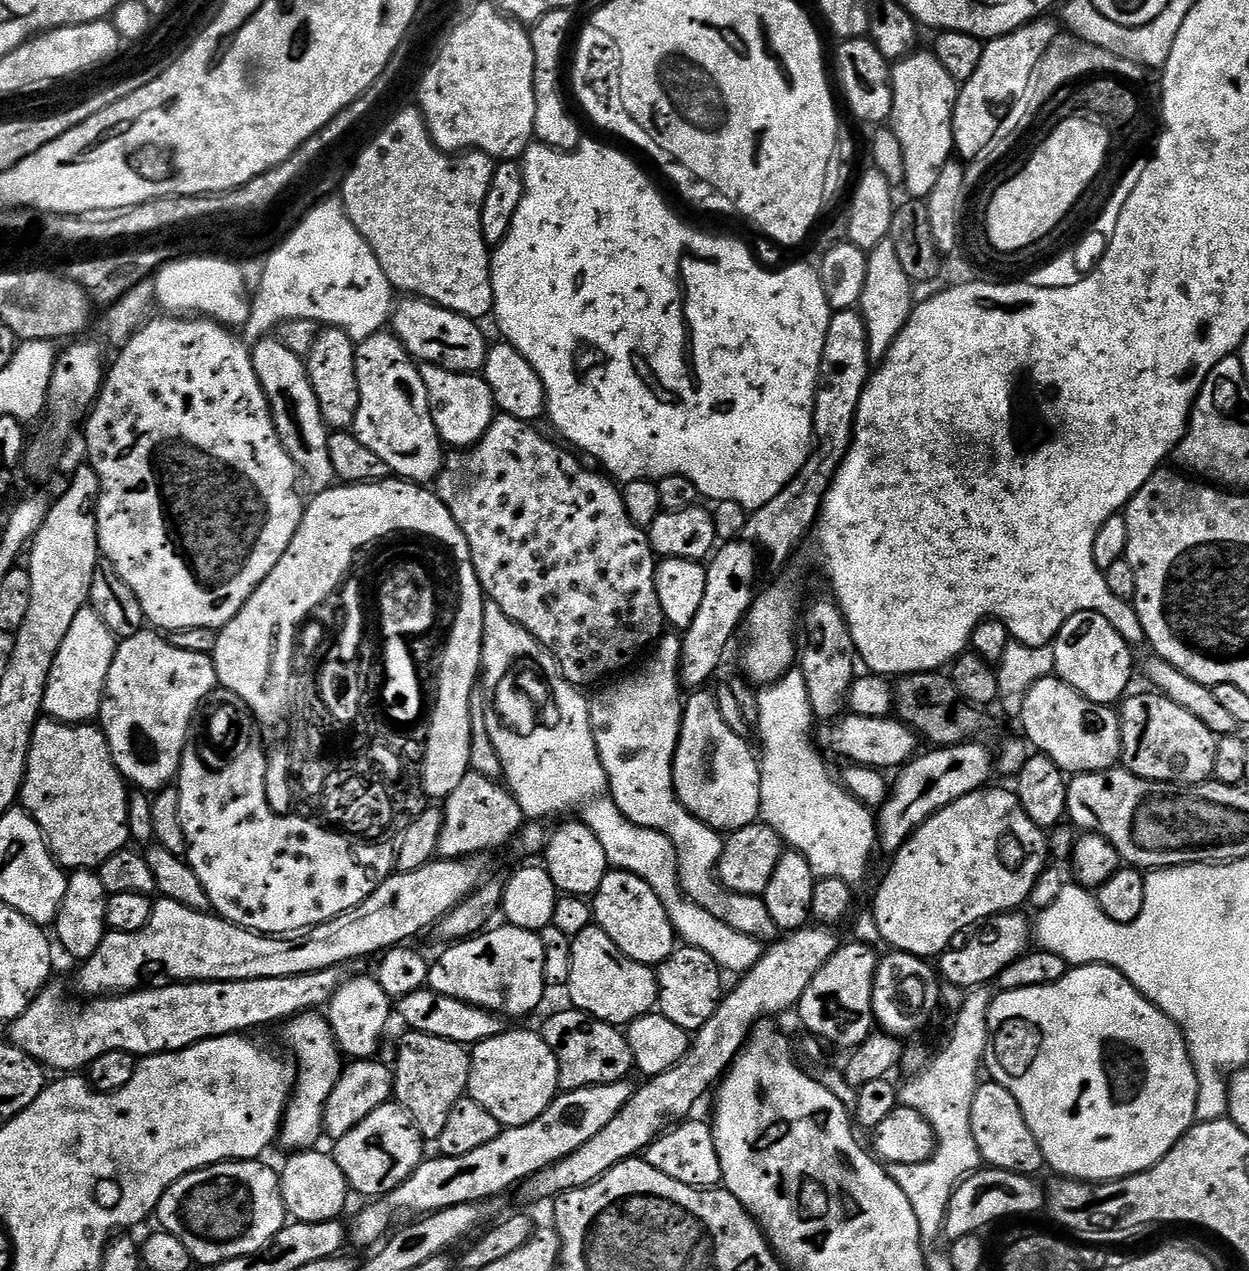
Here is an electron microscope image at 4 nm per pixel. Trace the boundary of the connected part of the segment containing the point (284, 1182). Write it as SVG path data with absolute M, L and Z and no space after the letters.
M301 1150L289 1155L284 1169L279 1169L280 1189L285 1213L296 1222L326 1222L340 1220L348 1204L350 1189L346 1174L338 1166L335 1155L321 1150Z

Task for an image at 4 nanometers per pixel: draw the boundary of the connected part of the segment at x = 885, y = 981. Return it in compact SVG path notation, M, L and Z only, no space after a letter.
M895 950L881 955L876 965L876 982L872 1013L875 1023L887 1034L897 1038L914 1033L928 1020L928 1016L937 1008L940 1000L942 980L937 969L932 968L922 956L912 956L908 952Z

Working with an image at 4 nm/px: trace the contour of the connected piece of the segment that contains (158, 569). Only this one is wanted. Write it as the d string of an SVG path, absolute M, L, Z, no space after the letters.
M160 314L157 320L154 320L154 318L149 319L137 327L133 335L125 339L122 345L124 345L124 349L117 354L116 361L113 364L111 361L104 377L104 385L100 387L100 395L96 397L95 404L92 405L82 424L82 429L84 428L84 444L88 447L86 460L87 463L92 465L100 479L100 497L96 500L96 529L98 530L100 551L103 559L111 564L112 569L122 578L122 582L126 582L126 586L130 586L130 590L134 590L134 598L138 598L138 602L142 602L145 621L153 629L163 630L165 633L186 630L194 626L219 630L230 622L230 618L234 618L234 614L238 614L238 610L242 610L242 606L250 598L250 594L254 594L254 590L268 577L270 570L274 570L274 566L278 566L278 558L282 558L282 554L286 554L286 550L302 522L306 507L305 497L300 497L300 484L302 488L300 469L296 467L294 458L290 458L286 446L282 446L282 438L274 426L272 412L268 408L268 399L258 382L258 374L254 370L254 362L252 361L249 345L233 329L220 324L216 320L209 320L207 318L181 318L176 314Z

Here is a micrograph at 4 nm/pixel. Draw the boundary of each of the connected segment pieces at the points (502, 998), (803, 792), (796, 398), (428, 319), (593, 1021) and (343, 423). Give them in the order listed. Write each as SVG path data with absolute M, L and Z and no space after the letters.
M505 923L504 928L489 927L487 930L467 939L453 943L440 960L433 959L428 970L427 987L438 994L446 994L450 998L458 998L467 1004L485 1008L487 1012L497 1013L505 1018L511 1016L528 1016L544 1000L544 947L539 935L530 930L515 928Z
M790 670L775 684L759 689L756 698L756 724L760 728L760 742L764 746L764 756L759 757L761 772L761 810L763 823L784 839L789 849L801 852L810 862L810 870L819 879L838 878L853 886L868 872L868 859L878 848L876 818L873 809L860 803L848 792L837 777L828 773L824 765L825 757L814 739L814 717L810 698L806 690L804 675L798 670Z
M533 142L524 152L522 167L524 193L522 202L518 202L518 214L514 214L514 222L506 238L495 245L490 256L492 302L496 324L504 335L501 337L513 344L522 358L538 370L538 378L542 378L548 399L547 419L552 419L553 426L569 440L567 443L573 449L579 450L585 457L593 456L601 464L599 467L616 482L655 482L682 474L682 478L690 478L690 482L694 482L705 501L734 502L748 514L757 512L766 506L766 502L770 502L770 498L782 494L802 466L806 466L814 447L812 427L816 383L820 377L830 315L819 271L813 265L811 268L808 264L792 264L777 272L767 272L742 241L731 240L728 236L707 236L683 224L668 209L659 190L648 181L647 174L616 148L584 142L574 152L557 152L555 148Z
M408 296L395 305L390 317L390 331L413 361L437 364L451 372L480 374L488 357L490 340L484 337L481 325L470 316L446 310L418 296Z
M556 1012L542 1027L544 1041L554 1050L558 1062L560 1092L573 1092L625 1079L633 1071L627 1035L617 1025L607 1024L584 1012Z
M325 327L316 336L312 348L306 352L305 364L308 368L308 377L311 385L314 386L315 396L318 398L319 409L322 410L324 423L332 430L348 430L355 425L356 412L360 395L357 388L357 368L356 368L356 344L341 328Z

